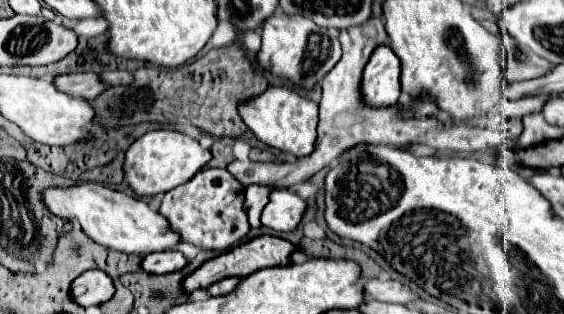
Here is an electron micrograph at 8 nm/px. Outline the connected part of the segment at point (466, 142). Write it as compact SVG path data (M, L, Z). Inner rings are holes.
M369 18L361 26L353 26L351 30L343 30L339 34L343 56L335 64L335 70L327 74L327 78L321 82L323 86L323 98L319 104L319 136L315 142L315 150L307 158L299 158L295 164L259 164L259 162L239 162L233 160L227 164L227 172L231 172L233 178L237 178L245 188L251 184L269 186L271 190L287 190L291 186L297 186L305 180L309 180L315 172L325 168L331 160L335 160L343 150L359 144L395 144L395 146L411 146L411 144L425 144L441 152L467 152L467 150L481 150L481 138L483 146L487 148L499 148L505 144L505 138L497 130L489 128L475 128L475 126L463 126L453 124L451 120L441 118L403 118L399 112L399 106L387 106L387 108L373 108L363 102L361 94L361 78L363 68L369 62L373 50L379 44L385 44L387 32L381 18Z

